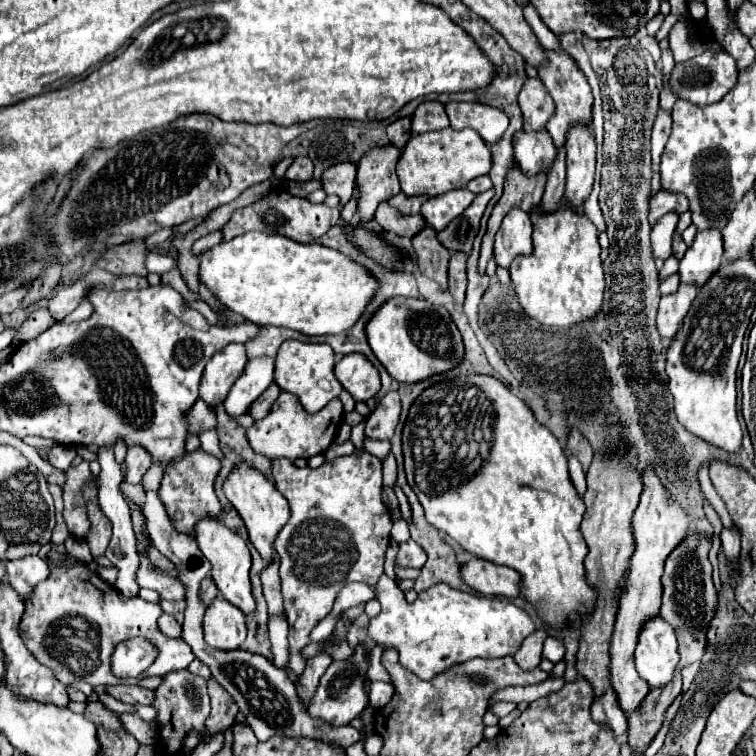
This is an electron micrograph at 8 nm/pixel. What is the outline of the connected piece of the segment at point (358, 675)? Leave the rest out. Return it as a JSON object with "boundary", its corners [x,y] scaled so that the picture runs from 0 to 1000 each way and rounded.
{"boundary":[[[474,853],[466,877],[458,874],[442,874],[434,888],[426,893],[423,906],[418,911],[418,919],[413,922],[413,930],[407,930],[407,946],[415,951],[426,951],[429,956],[437,956],[439,962],[455,962],[466,951],[471,951],[479,938],[484,935],[487,925],[479,911],[479,898],[484,896],[484,861],[479,861],[479,853]]]}

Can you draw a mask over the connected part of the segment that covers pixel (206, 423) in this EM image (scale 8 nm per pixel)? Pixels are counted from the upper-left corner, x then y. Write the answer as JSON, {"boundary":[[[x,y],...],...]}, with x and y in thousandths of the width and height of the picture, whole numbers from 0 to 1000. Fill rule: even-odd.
{"boundary":[[[267,528],[259,530],[259,536],[249,544],[246,552],[249,552],[251,573],[257,573],[257,575],[262,575],[272,567],[286,567],[286,546]]]}

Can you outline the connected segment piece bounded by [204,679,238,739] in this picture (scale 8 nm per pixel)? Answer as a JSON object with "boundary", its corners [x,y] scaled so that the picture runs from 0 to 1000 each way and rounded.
{"boundary":[[[275,901],[275,919],[278,919],[278,946],[275,946],[275,972],[272,978],[280,978],[288,970],[296,970],[312,951],[315,933],[310,925],[283,901]]]}

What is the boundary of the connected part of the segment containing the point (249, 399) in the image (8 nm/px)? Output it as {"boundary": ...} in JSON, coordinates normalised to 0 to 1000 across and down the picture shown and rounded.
{"boundary":[[[344,472],[344,475],[328,478],[323,493],[307,509],[307,515],[296,530],[299,546],[307,554],[325,549],[331,536],[347,522],[349,515],[354,515],[354,509],[360,504],[362,504],[362,475]]]}

